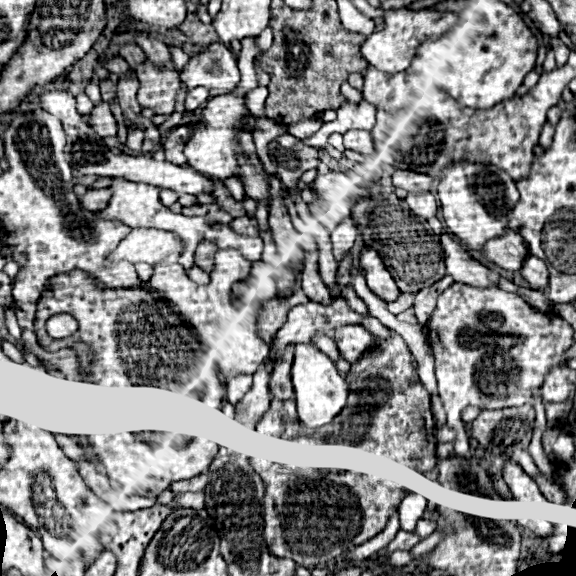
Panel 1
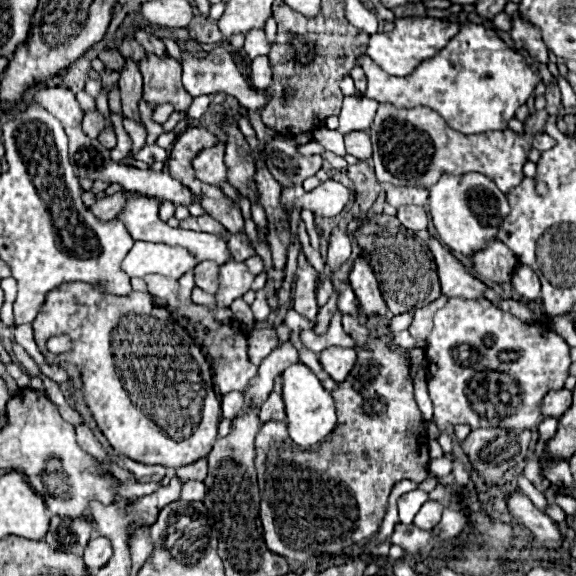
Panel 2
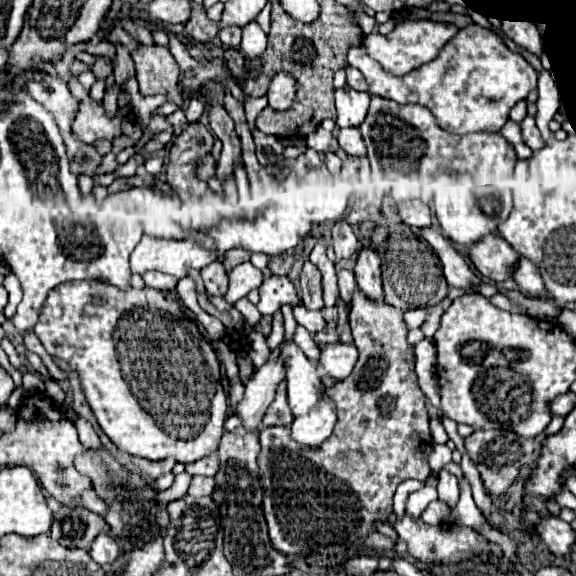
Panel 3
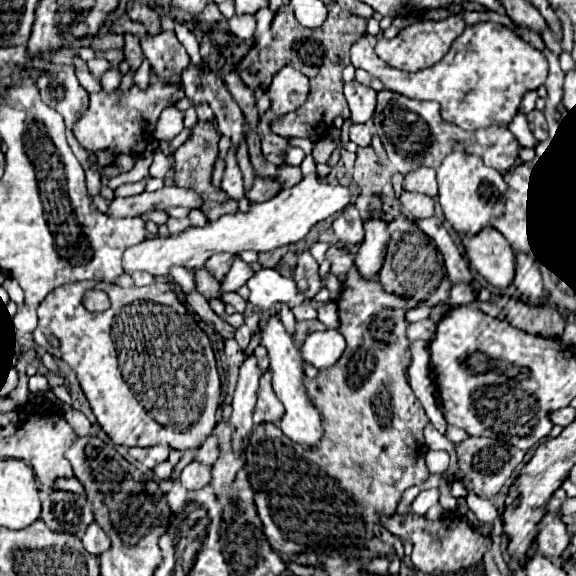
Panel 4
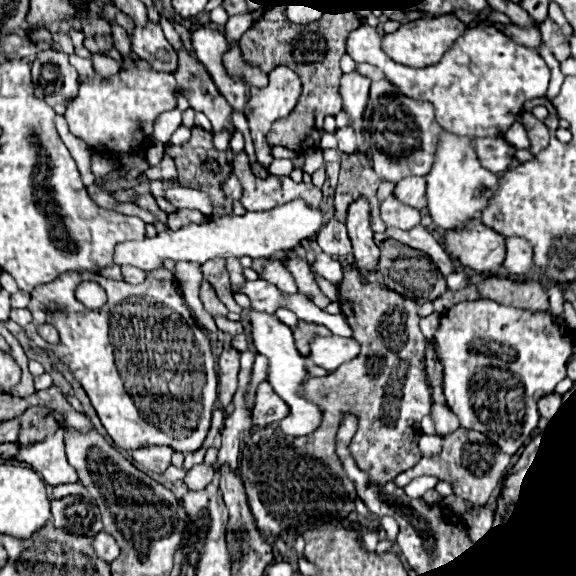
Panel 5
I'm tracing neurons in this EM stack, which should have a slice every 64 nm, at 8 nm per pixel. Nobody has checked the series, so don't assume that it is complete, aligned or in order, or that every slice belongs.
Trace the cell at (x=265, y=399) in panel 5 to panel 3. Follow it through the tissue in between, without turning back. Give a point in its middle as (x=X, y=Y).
(x=279, y=414)

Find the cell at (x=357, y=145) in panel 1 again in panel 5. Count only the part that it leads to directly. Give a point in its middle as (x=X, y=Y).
(x=347, y=140)

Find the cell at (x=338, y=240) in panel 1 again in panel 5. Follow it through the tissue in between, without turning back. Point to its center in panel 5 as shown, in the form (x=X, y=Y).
(x=333, y=239)

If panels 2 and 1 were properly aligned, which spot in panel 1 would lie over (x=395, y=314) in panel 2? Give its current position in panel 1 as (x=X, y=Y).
(x=402, y=293)

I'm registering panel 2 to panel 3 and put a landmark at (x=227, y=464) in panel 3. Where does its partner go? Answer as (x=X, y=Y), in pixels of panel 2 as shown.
(x=221, y=464)

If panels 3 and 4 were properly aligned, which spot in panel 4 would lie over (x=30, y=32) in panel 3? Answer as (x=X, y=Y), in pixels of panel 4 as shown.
(x=42, y=35)

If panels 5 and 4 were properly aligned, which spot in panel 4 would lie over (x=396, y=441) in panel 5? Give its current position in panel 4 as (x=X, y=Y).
(x=400, y=455)

